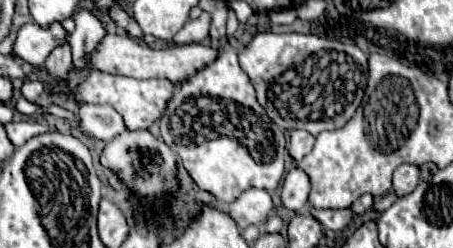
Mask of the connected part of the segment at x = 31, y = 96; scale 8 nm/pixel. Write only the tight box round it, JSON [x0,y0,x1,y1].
[20,81,44,101]

